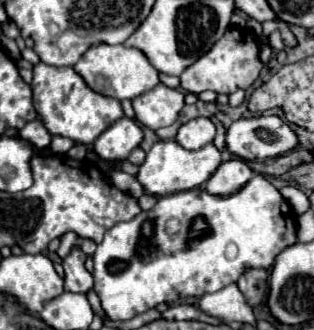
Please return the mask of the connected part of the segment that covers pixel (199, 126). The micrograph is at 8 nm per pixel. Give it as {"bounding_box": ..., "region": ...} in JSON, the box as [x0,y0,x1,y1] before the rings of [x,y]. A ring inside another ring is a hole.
{"bounding_box":[175,117,215,149],"region":[[[207,117],[191,119],[189,123],[181,125],[175,141],[185,149],[201,149],[215,139],[215,125]]]}

